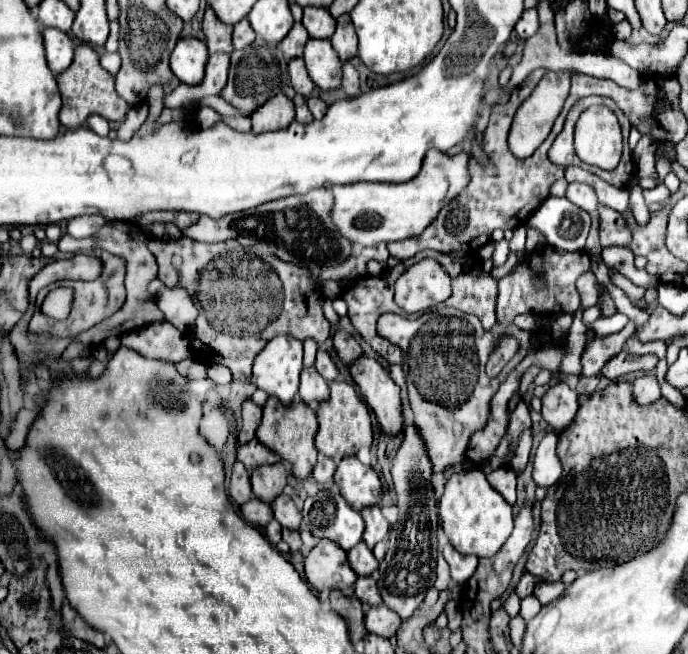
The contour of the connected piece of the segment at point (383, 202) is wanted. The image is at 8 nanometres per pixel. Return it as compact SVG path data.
M430 149L424 157L422 171L408 183L352 183L336 185L334 193L334 211L332 219L338 231L348 237L354 245L376 245L380 241L400 241L412 235L420 235L432 219L440 213L444 203L456 199L456 195L468 183L468 153L448 155L444 151Z

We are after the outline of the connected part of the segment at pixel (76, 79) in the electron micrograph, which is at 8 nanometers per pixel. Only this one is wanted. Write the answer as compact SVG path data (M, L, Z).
M80 45L76 47L76 55L72 65L56 77L60 93L62 93L62 109L60 109L60 123L68 129L80 127L86 123L90 115L100 115L108 121L122 121L128 113L128 103L118 97L114 91L114 77L110 77L98 61L98 53L90 45Z

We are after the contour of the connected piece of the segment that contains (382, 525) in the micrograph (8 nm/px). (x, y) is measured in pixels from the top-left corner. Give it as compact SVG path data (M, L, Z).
M364 507L360 511L364 523L366 523L366 529L364 529L364 541L366 545L372 549L378 541L382 541L386 535L388 535L388 521L384 519L384 515L380 513L380 507Z

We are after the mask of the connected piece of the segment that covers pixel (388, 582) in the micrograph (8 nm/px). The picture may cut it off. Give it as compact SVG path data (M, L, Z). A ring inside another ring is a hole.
M406 417L404 443L398 449L392 461L392 479L394 491L398 497L398 523L390 533L390 547L378 569L378 587L384 603L396 611L402 619L408 619L424 601L426 591L436 581L436 557L438 557L438 519L436 519L436 501L432 495L432 465L426 453L426 447L412 425L412 419Z

